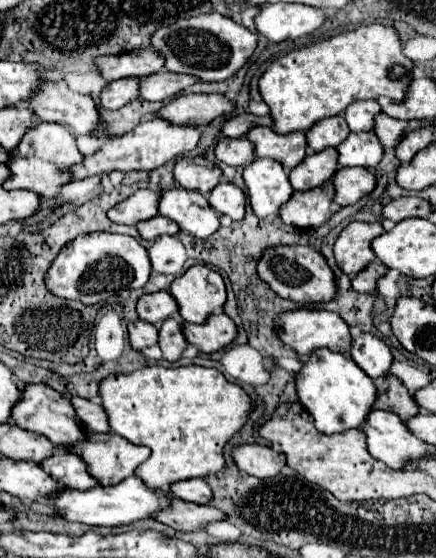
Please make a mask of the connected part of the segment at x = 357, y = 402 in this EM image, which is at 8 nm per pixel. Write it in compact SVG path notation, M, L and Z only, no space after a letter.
M316 350L316 354L310 354L308 362L296 374L296 390L298 390L302 406L312 414L316 428L324 434L338 434L350 428L362 428L368 414L372 412L372 406L376 402L376 392L378 392L374 382L368 378L368 374L352 358L332 350Z

